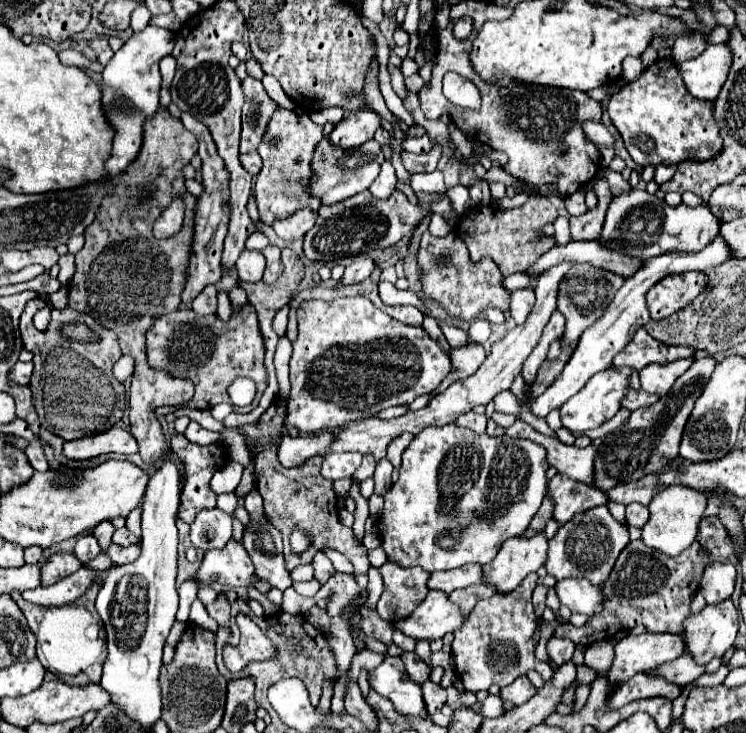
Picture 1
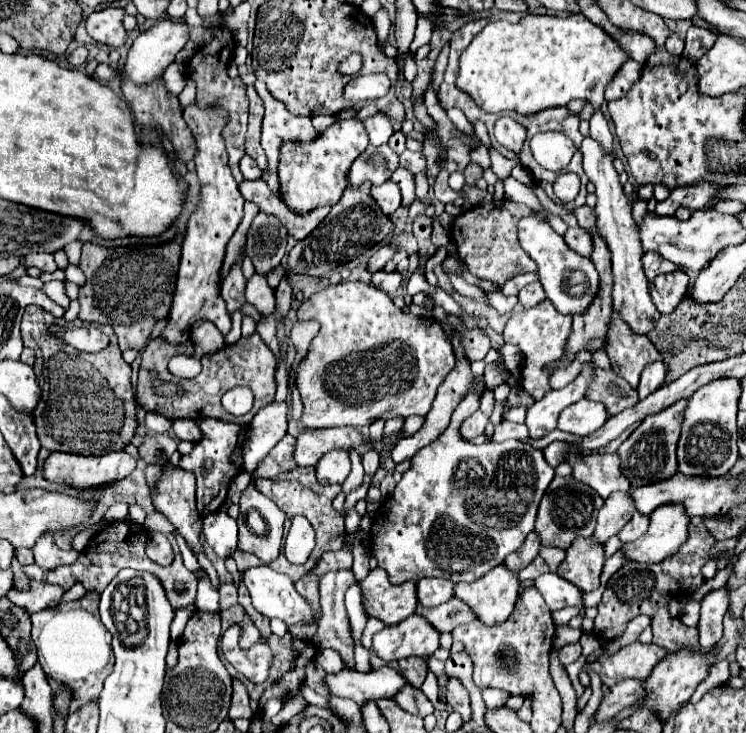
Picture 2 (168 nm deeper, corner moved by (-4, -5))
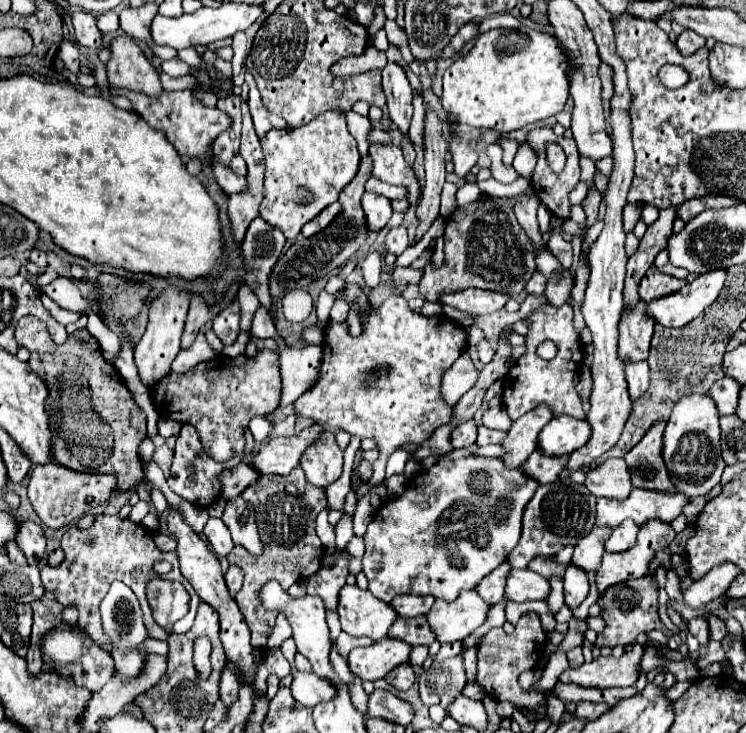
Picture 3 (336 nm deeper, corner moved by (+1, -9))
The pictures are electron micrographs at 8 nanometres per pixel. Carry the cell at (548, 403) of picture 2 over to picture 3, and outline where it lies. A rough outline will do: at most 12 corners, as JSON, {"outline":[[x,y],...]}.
{"outline":[[546,403],[516,419],[502,445],[504,463],[522,465],[550,419]]}

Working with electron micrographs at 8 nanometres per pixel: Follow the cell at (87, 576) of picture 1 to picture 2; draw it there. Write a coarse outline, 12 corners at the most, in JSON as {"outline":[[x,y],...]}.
{"outline":[[29,581],[29,591],[9,589],[7,599],[27,609],[41,611],[49,601],[61,601],[59,585]]}

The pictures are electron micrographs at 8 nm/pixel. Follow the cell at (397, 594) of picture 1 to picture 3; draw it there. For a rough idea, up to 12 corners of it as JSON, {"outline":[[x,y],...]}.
{"outline":[[344,585],[338,615],[352,637],[384,639],[398,617],[368,589]]}

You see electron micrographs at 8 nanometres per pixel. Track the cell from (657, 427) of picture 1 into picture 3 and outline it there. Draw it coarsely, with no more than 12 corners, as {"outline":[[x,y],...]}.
{"outline":[[656,421],[624,461],[632,485],[674,493]]}

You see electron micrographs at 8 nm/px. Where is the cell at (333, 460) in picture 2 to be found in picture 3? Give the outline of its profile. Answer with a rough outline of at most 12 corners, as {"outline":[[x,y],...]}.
{"outline":[[332,431],[306,449],[300,467],[314,487],[342,473],[342,451]]}

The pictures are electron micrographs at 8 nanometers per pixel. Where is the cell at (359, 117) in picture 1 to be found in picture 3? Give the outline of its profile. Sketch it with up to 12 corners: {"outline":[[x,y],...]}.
{"outline":[[342,111],[272,129],[260,217],[296,239],[360,155]]}

